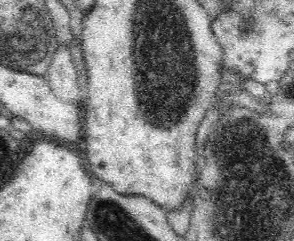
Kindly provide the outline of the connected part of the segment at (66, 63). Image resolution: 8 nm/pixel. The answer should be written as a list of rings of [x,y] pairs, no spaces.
[[[59,44],[55,51],[51,65],[42,76],[61,100],[78,104],[82,100],[84,89],[77,83],[77,69],[70,50]]]

